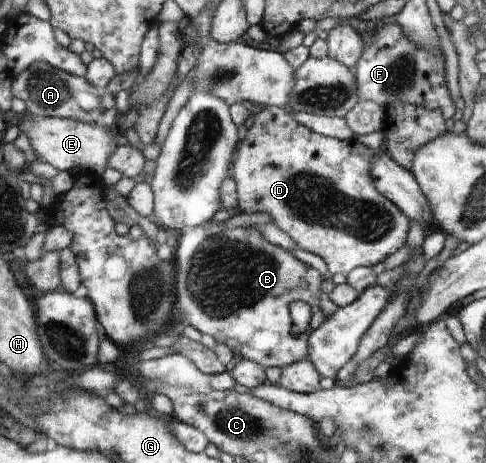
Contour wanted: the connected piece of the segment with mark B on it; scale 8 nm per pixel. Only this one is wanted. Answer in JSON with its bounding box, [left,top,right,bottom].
[174,222,331,369]

